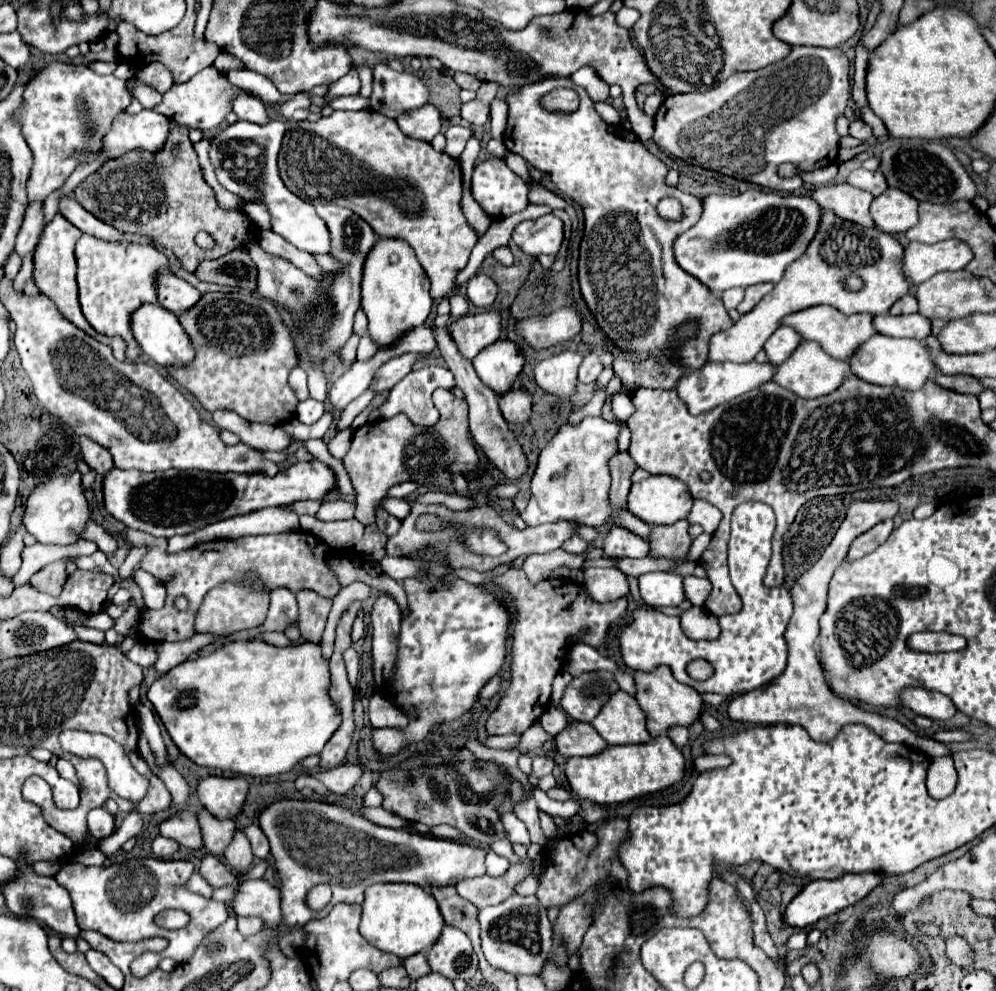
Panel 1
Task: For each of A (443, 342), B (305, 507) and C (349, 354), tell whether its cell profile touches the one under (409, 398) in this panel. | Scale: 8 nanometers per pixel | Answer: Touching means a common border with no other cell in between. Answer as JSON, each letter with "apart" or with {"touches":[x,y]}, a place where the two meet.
{"A":{"touches":[452,373]},"B":"apart","C":"apart"}

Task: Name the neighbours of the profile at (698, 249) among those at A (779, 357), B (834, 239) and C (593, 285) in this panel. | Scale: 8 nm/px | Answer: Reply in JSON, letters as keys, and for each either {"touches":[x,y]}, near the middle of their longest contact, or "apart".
{"A":"apart","B":{"touches":[805,251]},"C":{"touches":[679,264]}}

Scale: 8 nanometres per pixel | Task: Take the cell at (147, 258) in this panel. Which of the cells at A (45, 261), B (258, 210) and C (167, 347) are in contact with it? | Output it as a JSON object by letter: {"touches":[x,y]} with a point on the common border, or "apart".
{"A":{"touches":[81,309]},"B":"apart","C":{"touches":[132,328]}}

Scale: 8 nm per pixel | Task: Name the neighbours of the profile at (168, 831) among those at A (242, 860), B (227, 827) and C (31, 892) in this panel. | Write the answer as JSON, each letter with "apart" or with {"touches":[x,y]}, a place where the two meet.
{"A":"apart","B":{"touches":[200,831]},"C":"apart"}

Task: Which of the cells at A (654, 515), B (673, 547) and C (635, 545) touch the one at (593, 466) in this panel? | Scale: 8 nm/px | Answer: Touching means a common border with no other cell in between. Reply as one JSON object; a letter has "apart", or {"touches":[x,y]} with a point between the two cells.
{"A":{"touches":[639,518]},"B":{"touches":[650,533]},"C":{"touches":[632,532]}}

